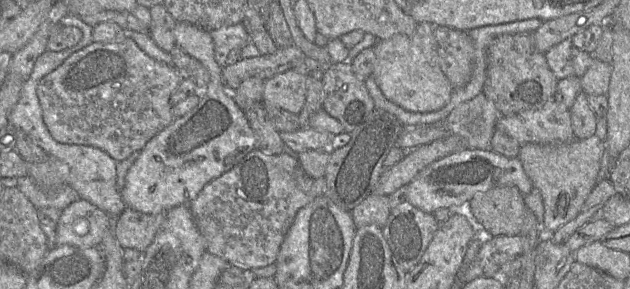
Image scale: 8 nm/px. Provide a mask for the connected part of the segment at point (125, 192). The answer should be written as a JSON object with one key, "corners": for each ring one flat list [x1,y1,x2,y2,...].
{"corners":[[177,22,176,45,208,70,210,82,200,93,200,101,191,111,175,118,149,140,130,167,120,194,126,207,154,214,179,205,189,205,206,184,232,169,257,148,257,138,245,112,235,103,222,78,222,66,215,60,210,32,199,26]]}

